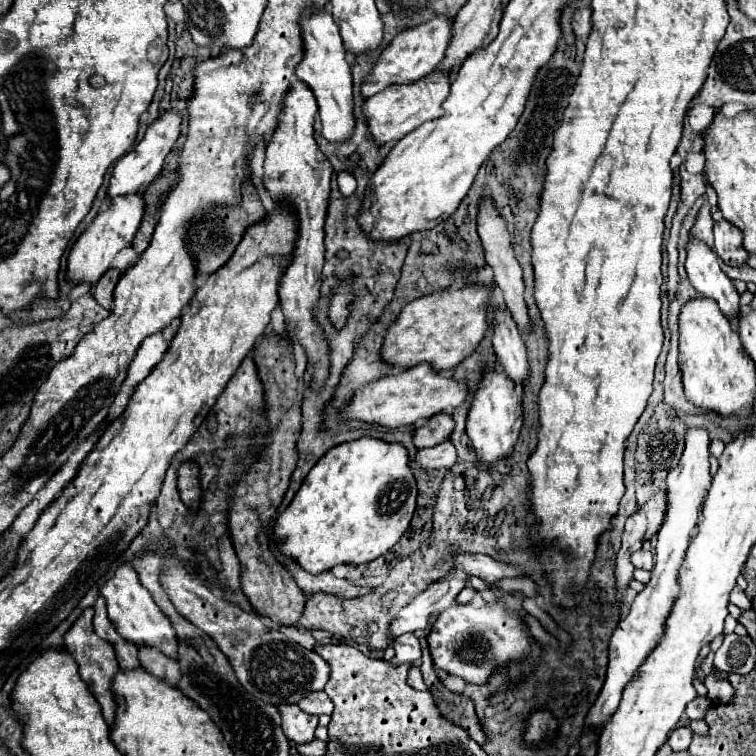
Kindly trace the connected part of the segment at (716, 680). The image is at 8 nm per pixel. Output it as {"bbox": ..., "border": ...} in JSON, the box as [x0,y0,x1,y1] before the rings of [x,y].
{"bbox":[704,669,732,701],"border":[[[712,669],[710,675],[706,675],[704,685],[708,687],[708,697],[712,701],[726,701],[732,695],[732,685],[728,683],[728,679],[722,679],[716,675],[716,669]]]}

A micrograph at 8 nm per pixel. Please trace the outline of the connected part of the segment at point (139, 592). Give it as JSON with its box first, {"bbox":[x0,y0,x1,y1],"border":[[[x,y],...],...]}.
{"bbox":[100,563,178,659],"border":[[[122,563],[114,577],[108,579],[100,593],[106,597],[108,603],[108,617],[112,619],[112,623],[116,625],[116,631],[130,639],[136,645],[146,645],[146,647],[158,647],[162,653],[166,653],[168,657],[174,659],[176,649],[178,649],[178,641],[176,641],[176,631],[174,627],[168,623],[166,615],[162,615],[162,611],[158,609],[158,605],[154,603],[152,595],[140,585],[138,581],[138,573],[130,563]]]}

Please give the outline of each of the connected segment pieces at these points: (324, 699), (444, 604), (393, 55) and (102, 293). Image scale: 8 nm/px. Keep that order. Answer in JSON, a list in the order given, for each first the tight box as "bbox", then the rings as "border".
[{"bbox":[298,691,332,715],"border":[[[312,691],[302,701],[298,701],[298,707],[312,715],[332,715],[332,701],[324,691]]]},{"bbox":[388,571,466,639],"border":[[[454,571],[452,575],[432,583],[426,591],[422,591],[418,597],[414,597],[398,615],[390,621],[388,627],[388,639],[398,639],[402,633],[418,631],[424,633],[428,623],[438,617],[444,609],[456,603],[456,595],[464,589],[466,575],[462,571]]]},{"bbox":[362,15,452,99],"border":[[[440,15],[440,17],[434,17],[414,29],[406,29],[406,31],[398,33],[390,41],[390,45],[380,53],[372,71],[364,77],[362,97],[368,99],[368,97],[384,91],[390,85],[414,83],[414,81],[426,77],[428,73],[432,73],[436,69],[436,65],[444,59],[444,53],[446,53],[448,41],[450,41],[450,31],[452,31],[452,19],[446,19]]]},{"bbox":[94,269,120,309],"border":[[[110,269],[106,271],[106,275],[96,283],[96,291],[94,291],[94,297],[96,301],[104,307],[104,309],[112,309],[112,301],[114,301],[114,287],[120,279],[120,271],[118,269]]]}]

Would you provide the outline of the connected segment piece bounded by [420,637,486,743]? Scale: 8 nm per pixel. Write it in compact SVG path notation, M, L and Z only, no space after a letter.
M422 637L422 667L420 667L420 671L422 671L422 677L424 677L424 683L426 683L428 691L434 697L436 707L440 709L440 715L444 719L460 725L462 729L466 729L468 735L476 743L486 743L486 735L482 731L482 725L478 721L478 717L476 717L474 703L464 695L448 691L440 683L434 667L430 667L430 655L426 655L426 639L424 637Z

